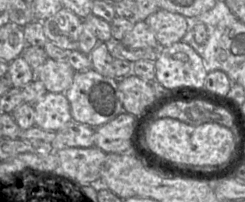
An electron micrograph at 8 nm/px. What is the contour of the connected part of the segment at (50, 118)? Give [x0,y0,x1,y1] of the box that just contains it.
[34,93,72,132]

